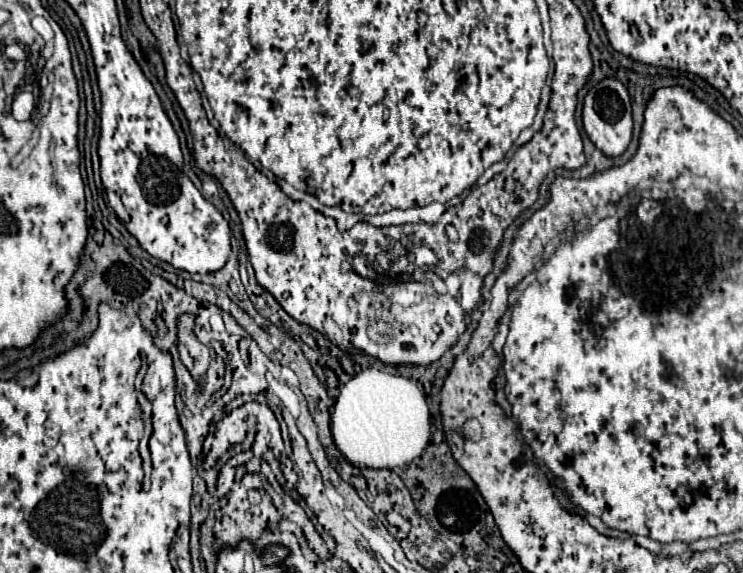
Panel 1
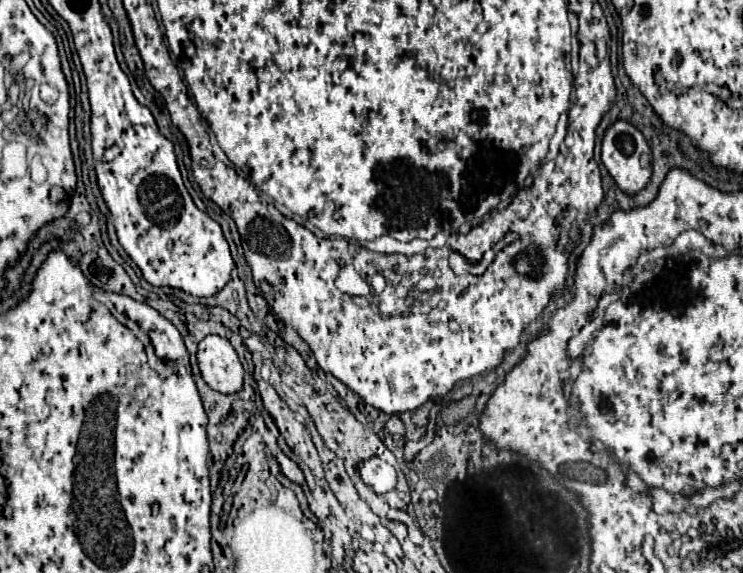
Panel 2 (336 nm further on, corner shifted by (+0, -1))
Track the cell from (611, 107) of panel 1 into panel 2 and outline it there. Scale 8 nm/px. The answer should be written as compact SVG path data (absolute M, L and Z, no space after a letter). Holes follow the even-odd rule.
M618 119L604 131L604 137L602 137L602 163L624 193L632 195L632 193L640 191L642 187L646 187L646 183L650 179L650 173L652 173L652 163L650 161L652 161L652 155L650 155L648 143L646 143L642 131L636 129L630 121Z

